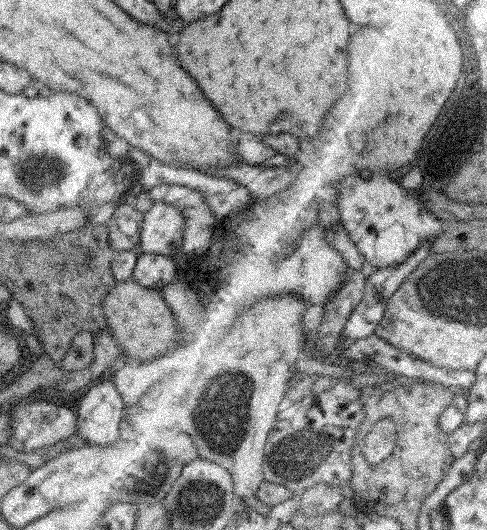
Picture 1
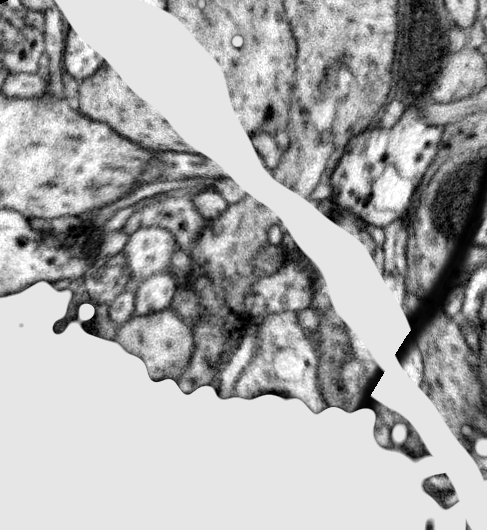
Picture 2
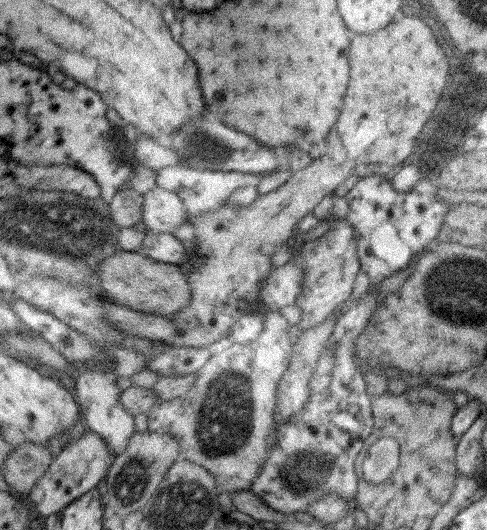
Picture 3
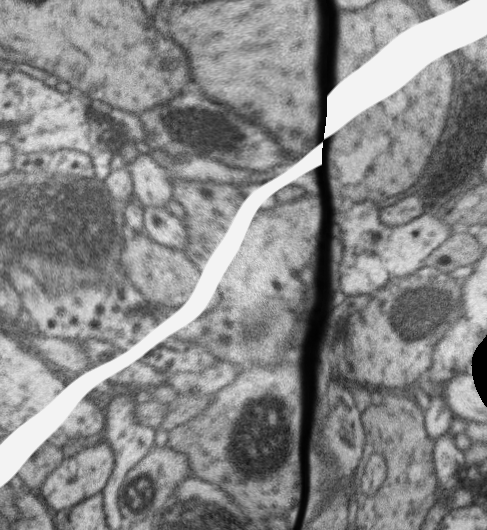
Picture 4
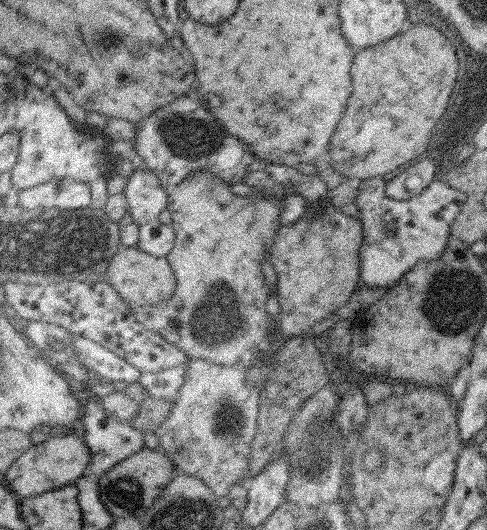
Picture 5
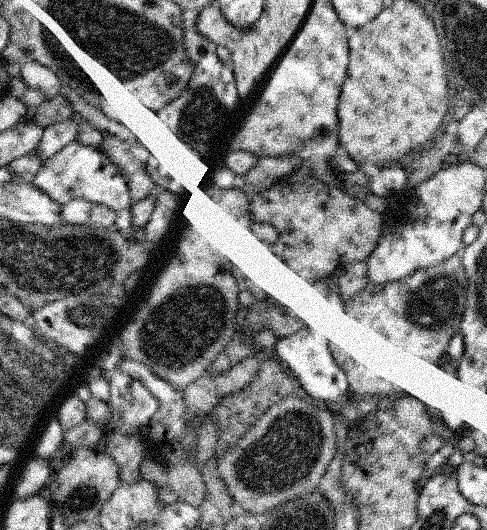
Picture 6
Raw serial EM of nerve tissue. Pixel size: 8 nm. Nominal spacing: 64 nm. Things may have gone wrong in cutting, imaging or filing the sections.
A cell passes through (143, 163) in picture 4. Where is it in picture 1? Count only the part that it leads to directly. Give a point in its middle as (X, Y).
(163, 229)

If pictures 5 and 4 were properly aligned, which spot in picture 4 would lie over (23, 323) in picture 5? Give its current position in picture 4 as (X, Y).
(45, 342)

